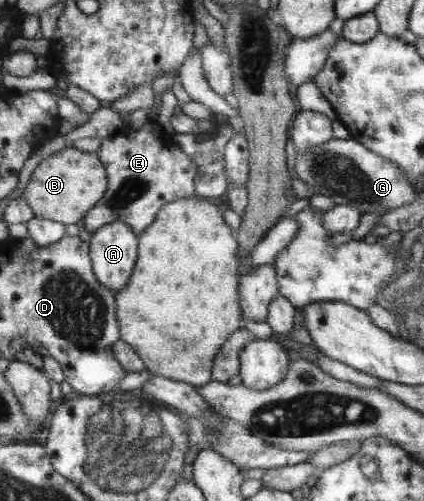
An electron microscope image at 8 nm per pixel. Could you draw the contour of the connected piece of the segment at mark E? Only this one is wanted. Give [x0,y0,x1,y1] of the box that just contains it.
[77,120,199,236]

